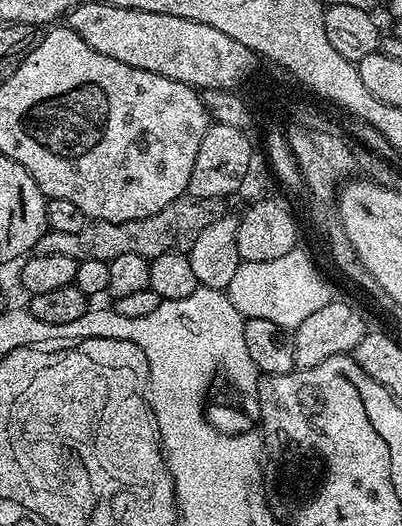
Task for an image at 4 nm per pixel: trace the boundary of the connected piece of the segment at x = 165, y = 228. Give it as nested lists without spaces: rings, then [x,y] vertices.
[[[185,196],[166,204],[162,212],[154,212],[154,216],[146,216],[142,220],[126,220],[125,222],[85,221],[82,232],[54,232],[48,230],[34,244],[32,254],[38,256],[70,256],[75,262],[82,260],[102,260],[110,263],[114,256],[126,256],[131,252],[134,256],[146,259],[166,256],[167,254],[187,254],[192,249],[194,240],[202,236],[208,225],[214,224],[226,212],[225,203],[218,198],[193,198]]]

